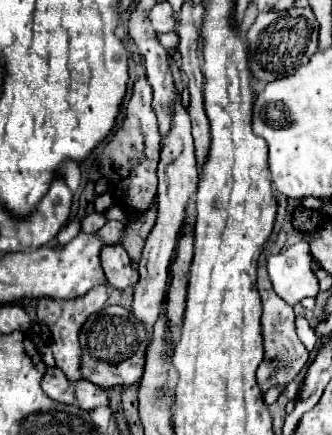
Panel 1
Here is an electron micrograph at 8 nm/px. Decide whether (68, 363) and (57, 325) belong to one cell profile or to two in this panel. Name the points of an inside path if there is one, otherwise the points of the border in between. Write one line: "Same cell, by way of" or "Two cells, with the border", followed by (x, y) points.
Same cell, by way of (68, 361), (62, 350)

